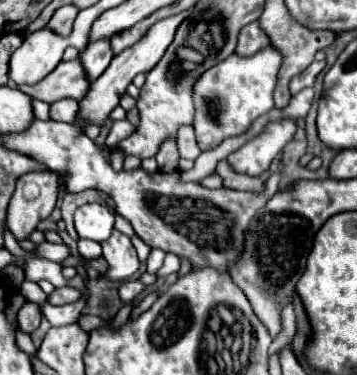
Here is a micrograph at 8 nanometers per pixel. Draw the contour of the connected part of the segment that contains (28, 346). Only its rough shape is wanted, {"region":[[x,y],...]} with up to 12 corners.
{"region":[[16,330],[16,343],[29,356],[37,352],[30,334]]}

